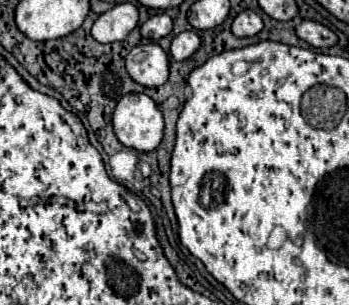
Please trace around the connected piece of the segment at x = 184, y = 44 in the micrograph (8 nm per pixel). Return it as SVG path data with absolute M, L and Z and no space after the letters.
M183 31L173 39L169 53L175 61L185 61L199 49L199 43L201 43L201 39L195 31Z

